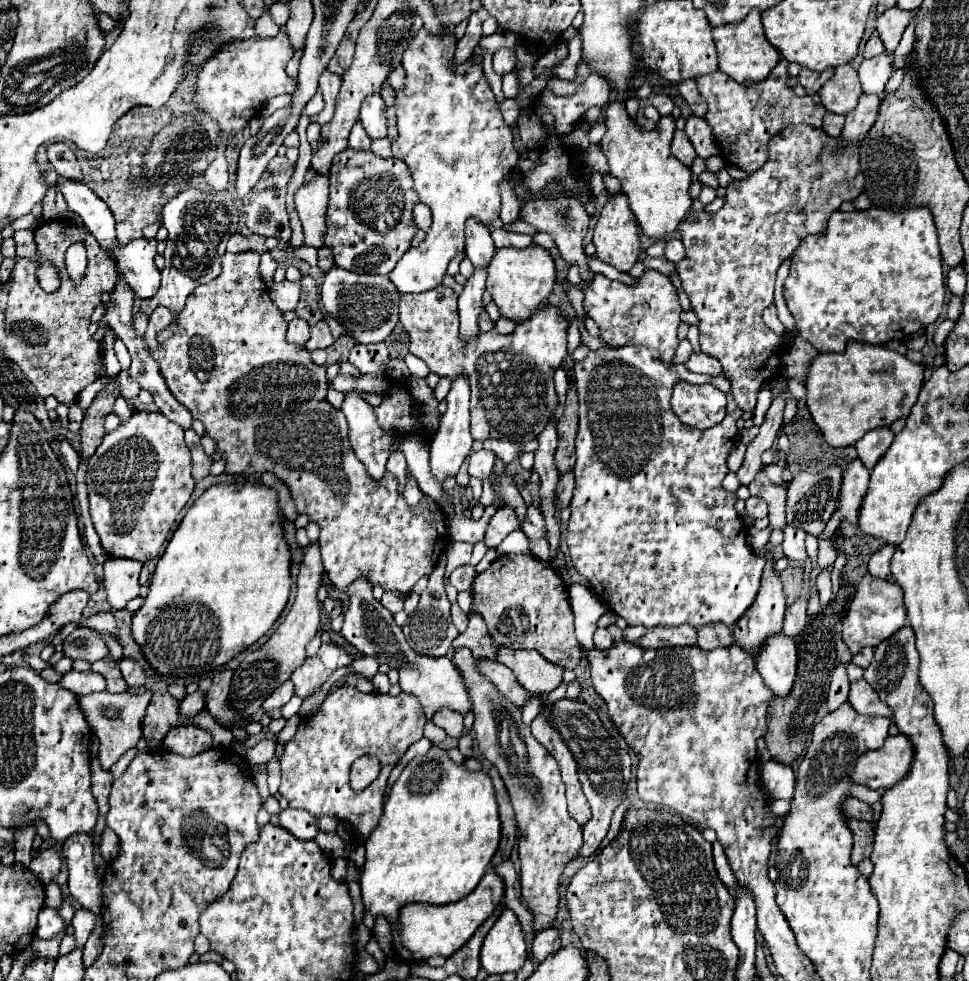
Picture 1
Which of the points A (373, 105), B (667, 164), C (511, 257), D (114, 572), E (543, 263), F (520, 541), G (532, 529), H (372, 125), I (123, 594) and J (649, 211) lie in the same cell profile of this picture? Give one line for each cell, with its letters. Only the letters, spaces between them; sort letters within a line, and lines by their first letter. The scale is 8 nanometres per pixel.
A H
B J
C E
D I
F
G

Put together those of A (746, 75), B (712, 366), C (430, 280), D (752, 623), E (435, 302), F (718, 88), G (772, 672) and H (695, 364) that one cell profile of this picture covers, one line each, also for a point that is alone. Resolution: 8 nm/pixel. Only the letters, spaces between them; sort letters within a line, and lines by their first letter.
A
B H
C
D
E
F
G

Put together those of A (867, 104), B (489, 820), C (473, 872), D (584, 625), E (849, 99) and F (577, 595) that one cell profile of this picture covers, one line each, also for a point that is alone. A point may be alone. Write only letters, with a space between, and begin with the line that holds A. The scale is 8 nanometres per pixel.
A
B C
D F
E

